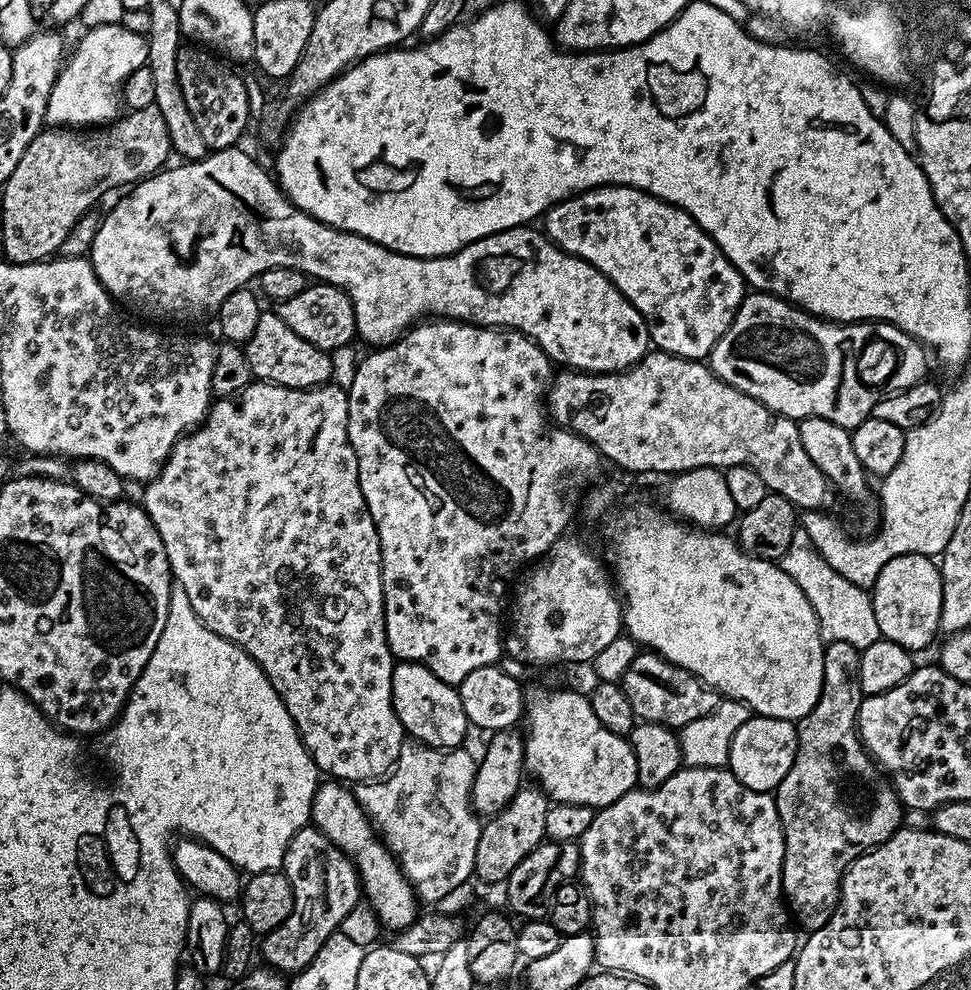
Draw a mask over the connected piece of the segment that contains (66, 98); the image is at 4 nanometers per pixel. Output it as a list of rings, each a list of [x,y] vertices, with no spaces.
[[[121,23],[89,28],[83,34],[85,36],[77,42],[73,52],[71,49],[70,55],[63,61],[62,67],[56,75],[56,81],[50,90],[50,102],[46,102],[45,125],[67,126],[73,130],[107,125],[121,115],[121,92],[124,83],[130,78],[130,74],[134,74],[134,70],[147,65],[148,37],[134,34],[134,30],[126,30]]]

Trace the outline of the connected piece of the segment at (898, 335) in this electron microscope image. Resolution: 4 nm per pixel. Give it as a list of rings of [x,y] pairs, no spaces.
[[[752,290],[745,295],[726,334],[718,338],[710,357],[710,367],[722,382],[742,390],[780,416],[788,416],[797,422],[808,416],[826,418],[851,430],[867,420],[877,402],[889,392],[899,392],[925,379],[924,352],[925,345],[891,324],[829,322],[805,312],[781,296]]]

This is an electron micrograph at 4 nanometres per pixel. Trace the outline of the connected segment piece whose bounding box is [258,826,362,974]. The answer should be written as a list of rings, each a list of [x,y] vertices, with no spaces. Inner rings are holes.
[[[315,826],[298,830],[298,834],[290,838],[282,871],[294,890],[294,910],[290,910],[290,918],[286,918],[282,926],[263,933],[258,956],[277,973],[295,974],[314,962],[318,950],[322,950],[322,942],[338,932],[342,918],[361,903],[362,885],[351,856],[334,846]]]

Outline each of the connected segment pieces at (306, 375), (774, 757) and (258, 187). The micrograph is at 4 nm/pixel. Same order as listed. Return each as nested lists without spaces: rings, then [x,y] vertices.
[[[261,311],[258,326],[254,334],[250,334],[247,344],[243,345],[246,358],[250,362],[250,370],[257,381],[266,384],[277,384],[287,388],[318,388],[333,379],[332,356],[318,346],[306,342],[306,338],[298,338],[286,322],[276,315],[275,311]]]
[[[754,714],[735,731],[727,767],[738,778],[738,782],[750,790],[772,792],[790,772],[796,756],[797,725],[790,720]]]
[[[235,146],[220,151],[209,151],[208,155],[200,160],[177,163],[177,168],[165,167],[135,185],[129,191],[132,193],[129,196],[122,197],[109,210],[108,217],[105,215],[101,219],[98,234],[94,234],[90,259],[98,274],[98,282],[102,282],[102,286],[111,294],[113,300],[123,305],[125,309],[133,308],[134,311],[149,316],[149,318],[144,318],[152,322],[160,322],[156,320],[164,320],[167,316],[172,320],[200,320],[203,316],[211,317],[222,306],[222,302],[226,302],[226,298],[230,298],[230,294],[234,294],[234,290],[251,285],[254,278],[259,277],[261,272],[270,270],[274,266],[290,266],[303,272],[313,281],[332,284],[348,295],[354,306],[356,335],[361,341],[364,339],[366,343],[372,344],[368,346],[393,344],[395,340],[404,335],[407,329],[425,318],[447,318],[478,324],[481,328],[499,328],[520,332],[523,336],[529,336],[548,355],[549,360],[565,369],[578,372],[622,372],[632,364],[637,364],[650,351],[648,323],[642,318],[642,314],[638,314],[635,306],[614,287],[610,278],[602,275],[593,264],[586,262],[581,256],[571,256],[569,252],[562,251],[555,242],[544,235],[539,227],[507,228],[501,232],[483,236],[481,240],[475,240],[474,243],[467,244],[465,248],[459,248],[448,256],[407,256],[405,252],[396,252],[393,248],[385,248],[383,244],[375,244],[373,240],[367,240],[353,232],[344,232],[341,228],[332,228],[329,224],[323,224],[310,214],[306,214],[301,208],[294,206],[292,201],[285,196],[279,183],[270,175],[269,169],[267,172],[254,157],[247,156],[241,148]]]

